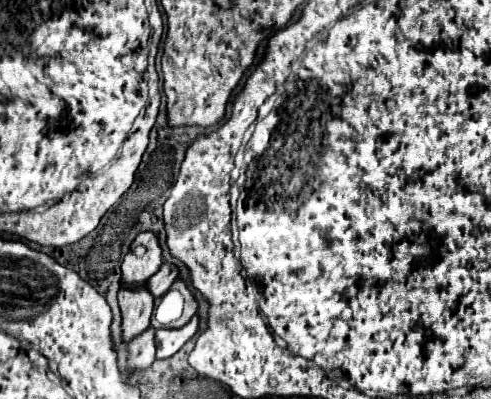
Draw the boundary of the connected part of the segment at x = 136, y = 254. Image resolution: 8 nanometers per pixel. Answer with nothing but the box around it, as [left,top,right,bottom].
[121,232,163,290]

